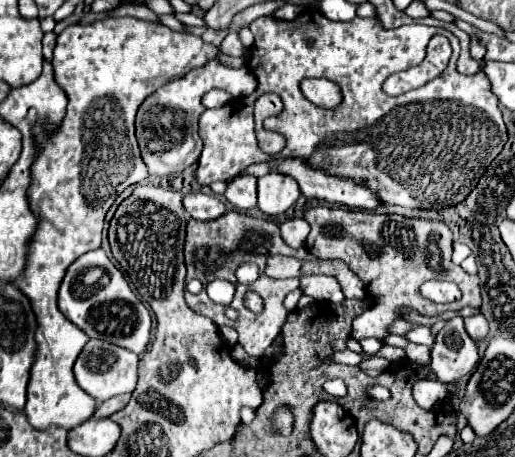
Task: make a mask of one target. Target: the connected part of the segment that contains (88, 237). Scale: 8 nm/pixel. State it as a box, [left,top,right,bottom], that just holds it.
[19,17,243,431]

